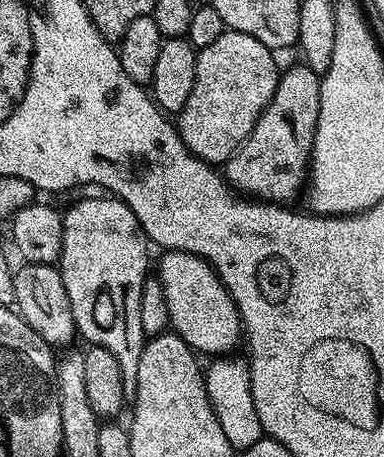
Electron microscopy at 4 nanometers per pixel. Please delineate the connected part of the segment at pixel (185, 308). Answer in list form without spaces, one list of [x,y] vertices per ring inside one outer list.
[[[166,250],[161,255],[156,278],[164,290],[172,331],[184,338],[186,345],[193,348],[195,353],[207,352],[210,358],[222,358],[230,354],[243,339],[242,318],[213,266],[191,252]]]

